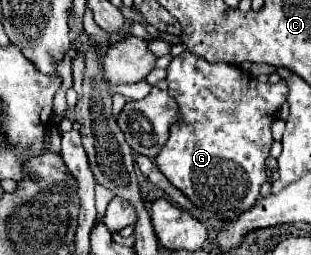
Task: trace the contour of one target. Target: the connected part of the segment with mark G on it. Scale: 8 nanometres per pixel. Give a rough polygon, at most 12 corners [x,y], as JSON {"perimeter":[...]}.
{"perimeter":[[185,51],[181,121],[155,157],[203,213],[233,219],[267,181],[287,81]]}

